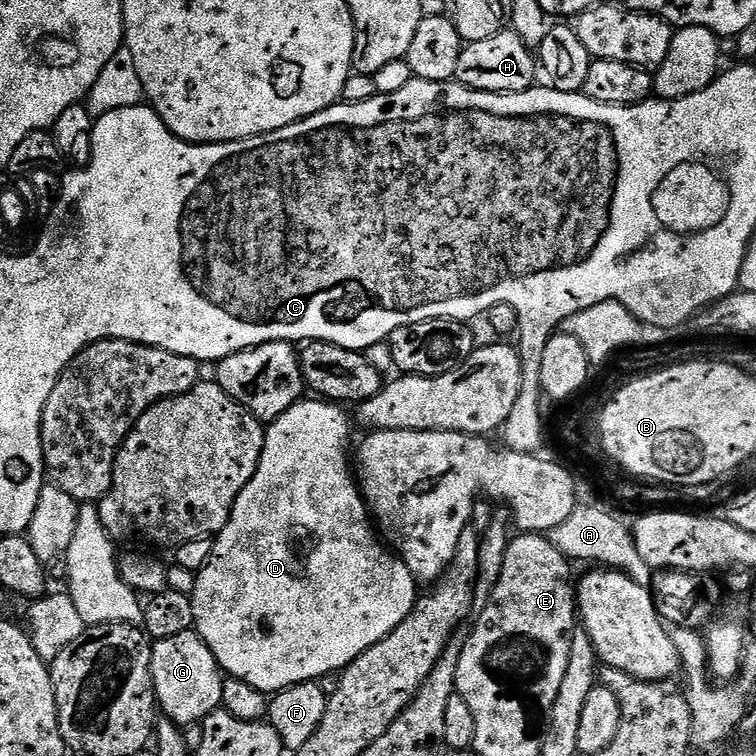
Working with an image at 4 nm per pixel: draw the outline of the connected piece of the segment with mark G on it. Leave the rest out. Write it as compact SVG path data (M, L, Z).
M195 630L175 634L152 644L152 681L159 711L173 724L187 726L203 722L222 705L222 675L210 646Z

